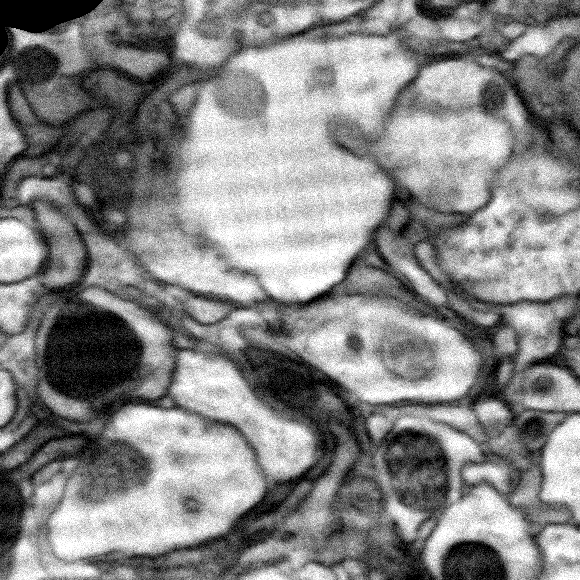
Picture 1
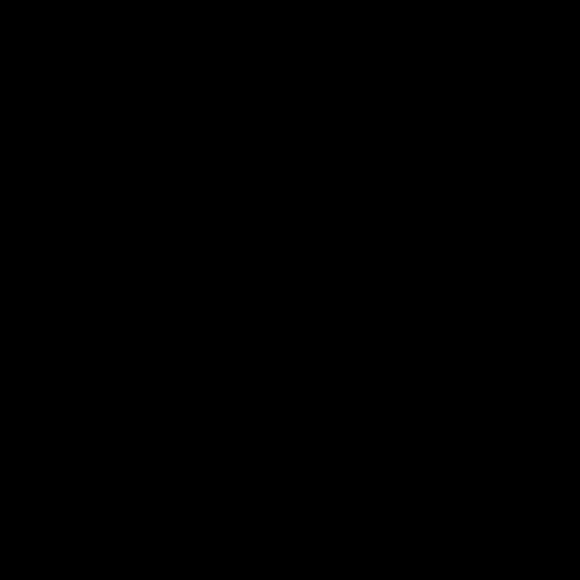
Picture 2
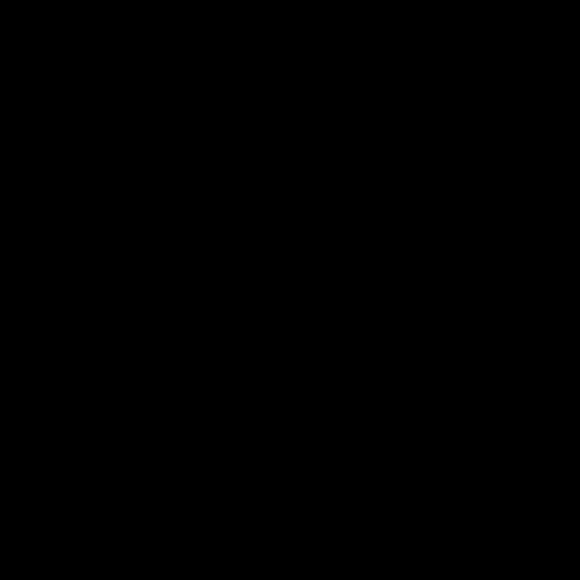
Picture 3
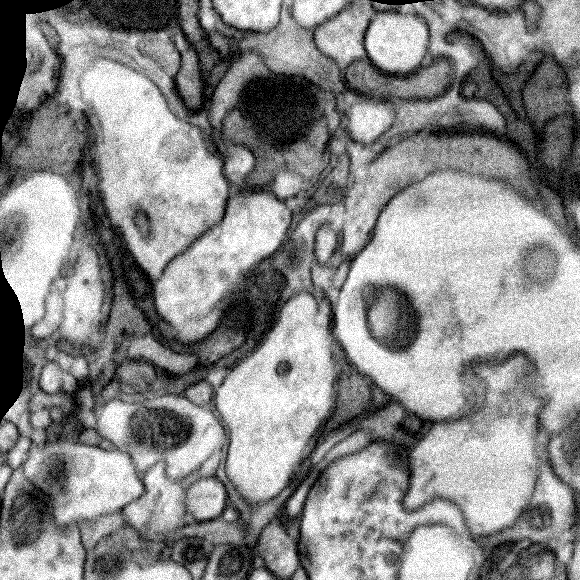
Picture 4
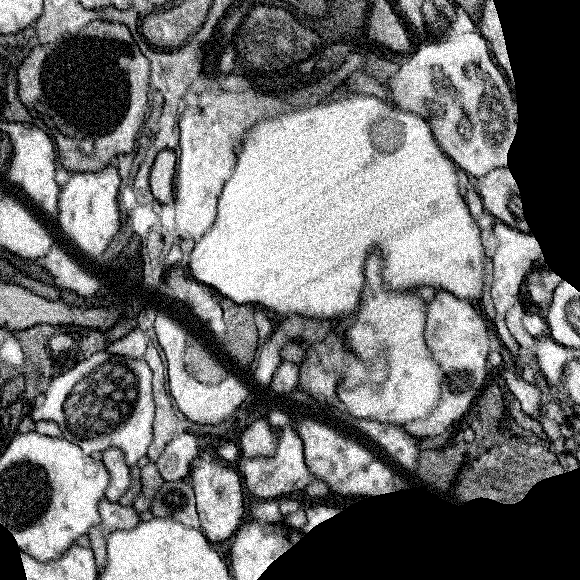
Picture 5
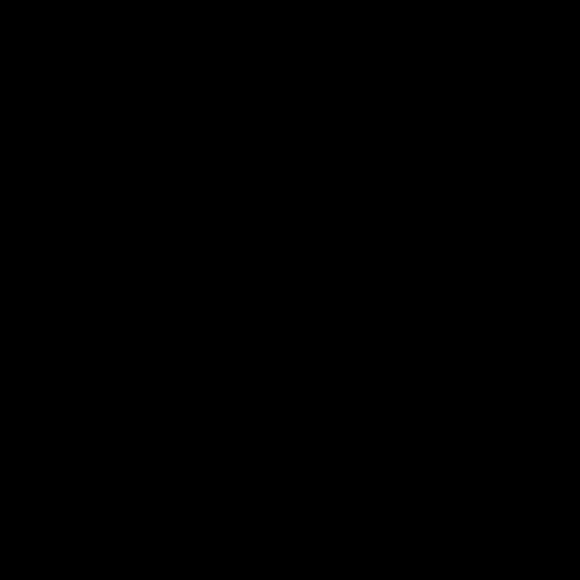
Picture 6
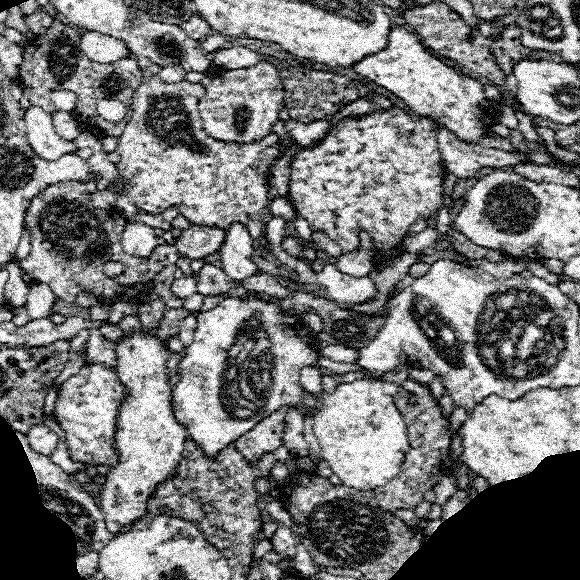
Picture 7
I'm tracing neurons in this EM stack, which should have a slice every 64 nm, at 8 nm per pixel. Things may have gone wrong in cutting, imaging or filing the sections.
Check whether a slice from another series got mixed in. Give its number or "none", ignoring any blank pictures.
7

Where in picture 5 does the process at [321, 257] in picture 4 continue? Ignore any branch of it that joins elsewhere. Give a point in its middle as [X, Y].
[160, 179]

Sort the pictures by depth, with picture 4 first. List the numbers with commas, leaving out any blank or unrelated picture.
4, 1, 5

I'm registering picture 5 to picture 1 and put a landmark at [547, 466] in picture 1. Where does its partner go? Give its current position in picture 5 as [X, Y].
[145, 529]

